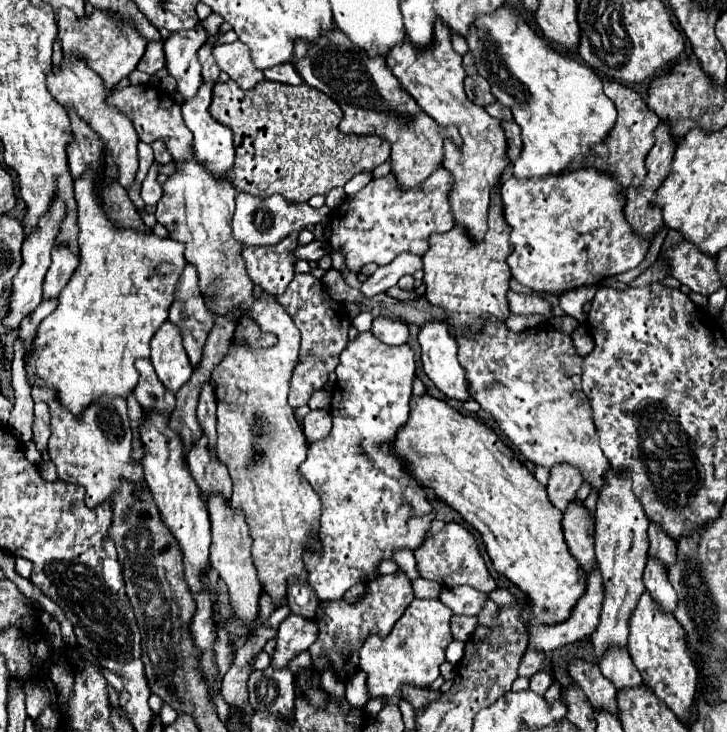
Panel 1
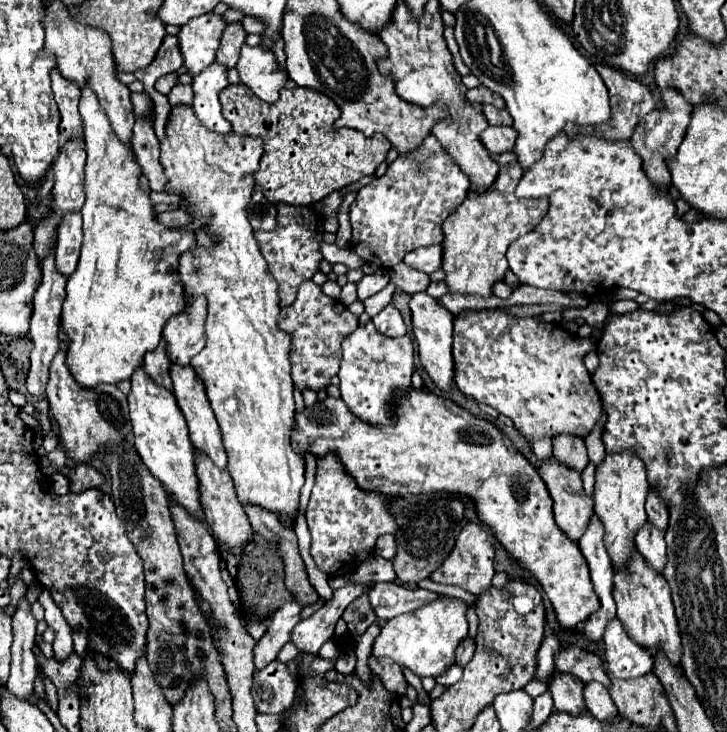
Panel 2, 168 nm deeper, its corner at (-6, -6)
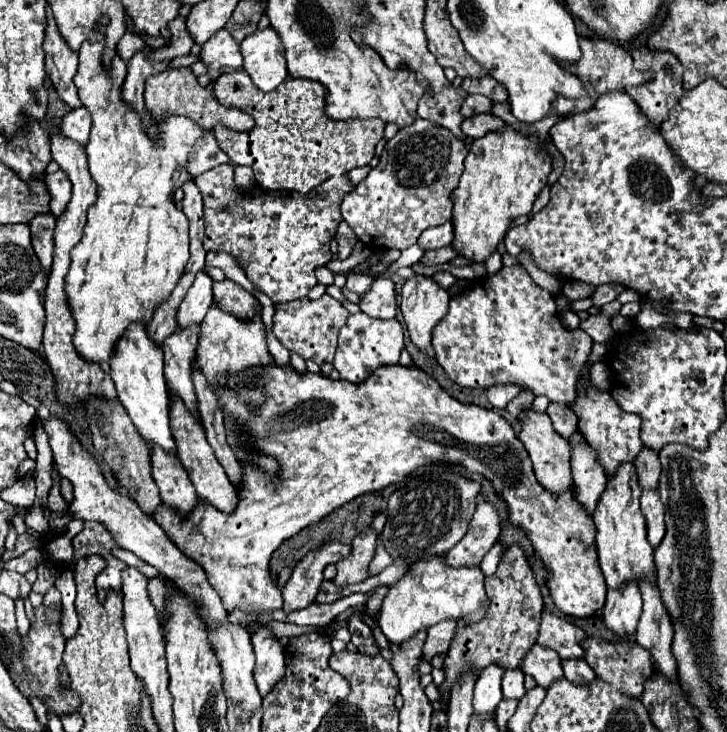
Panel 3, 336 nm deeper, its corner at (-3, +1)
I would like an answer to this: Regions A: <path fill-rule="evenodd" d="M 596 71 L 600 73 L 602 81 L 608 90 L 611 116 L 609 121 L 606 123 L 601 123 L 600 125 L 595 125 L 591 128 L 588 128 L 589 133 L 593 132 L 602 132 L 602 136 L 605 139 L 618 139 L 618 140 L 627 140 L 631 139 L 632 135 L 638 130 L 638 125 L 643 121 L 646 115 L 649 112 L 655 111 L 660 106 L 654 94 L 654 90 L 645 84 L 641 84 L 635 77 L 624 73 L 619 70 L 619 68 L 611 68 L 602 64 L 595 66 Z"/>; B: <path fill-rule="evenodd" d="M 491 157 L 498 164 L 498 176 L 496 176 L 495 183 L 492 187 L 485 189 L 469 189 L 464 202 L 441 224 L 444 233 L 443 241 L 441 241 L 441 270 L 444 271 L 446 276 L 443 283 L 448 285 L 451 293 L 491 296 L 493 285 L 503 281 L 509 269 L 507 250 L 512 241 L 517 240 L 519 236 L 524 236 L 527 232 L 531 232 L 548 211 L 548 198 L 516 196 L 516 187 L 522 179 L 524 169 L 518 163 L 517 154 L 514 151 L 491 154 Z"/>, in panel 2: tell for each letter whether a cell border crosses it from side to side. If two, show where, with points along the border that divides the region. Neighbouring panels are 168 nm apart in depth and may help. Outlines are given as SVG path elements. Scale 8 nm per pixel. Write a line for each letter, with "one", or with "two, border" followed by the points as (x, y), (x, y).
A: one
B: one

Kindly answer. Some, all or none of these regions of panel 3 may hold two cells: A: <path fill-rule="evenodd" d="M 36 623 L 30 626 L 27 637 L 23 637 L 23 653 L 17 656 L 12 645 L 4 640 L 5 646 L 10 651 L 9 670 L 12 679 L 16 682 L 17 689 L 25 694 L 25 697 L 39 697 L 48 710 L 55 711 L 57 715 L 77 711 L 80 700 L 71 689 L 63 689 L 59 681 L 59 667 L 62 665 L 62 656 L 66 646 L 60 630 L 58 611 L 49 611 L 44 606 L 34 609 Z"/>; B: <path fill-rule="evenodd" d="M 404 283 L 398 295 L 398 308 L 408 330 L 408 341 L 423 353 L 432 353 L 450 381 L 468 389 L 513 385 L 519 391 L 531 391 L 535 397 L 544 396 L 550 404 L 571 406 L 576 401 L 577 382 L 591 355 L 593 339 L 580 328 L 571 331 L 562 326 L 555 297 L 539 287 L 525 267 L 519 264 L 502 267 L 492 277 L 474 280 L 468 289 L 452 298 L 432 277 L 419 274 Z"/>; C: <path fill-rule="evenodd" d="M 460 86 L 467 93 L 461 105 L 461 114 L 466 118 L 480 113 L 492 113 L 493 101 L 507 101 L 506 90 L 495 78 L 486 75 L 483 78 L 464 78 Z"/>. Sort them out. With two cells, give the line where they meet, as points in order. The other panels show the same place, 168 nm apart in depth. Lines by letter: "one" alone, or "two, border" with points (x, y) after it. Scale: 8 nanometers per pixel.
A: one
B: two, border (450, 298), (447, 311), (432, 331), (431, 352)
C: two, border (467, 95), (469, 93), (479, 93), (493, 100)

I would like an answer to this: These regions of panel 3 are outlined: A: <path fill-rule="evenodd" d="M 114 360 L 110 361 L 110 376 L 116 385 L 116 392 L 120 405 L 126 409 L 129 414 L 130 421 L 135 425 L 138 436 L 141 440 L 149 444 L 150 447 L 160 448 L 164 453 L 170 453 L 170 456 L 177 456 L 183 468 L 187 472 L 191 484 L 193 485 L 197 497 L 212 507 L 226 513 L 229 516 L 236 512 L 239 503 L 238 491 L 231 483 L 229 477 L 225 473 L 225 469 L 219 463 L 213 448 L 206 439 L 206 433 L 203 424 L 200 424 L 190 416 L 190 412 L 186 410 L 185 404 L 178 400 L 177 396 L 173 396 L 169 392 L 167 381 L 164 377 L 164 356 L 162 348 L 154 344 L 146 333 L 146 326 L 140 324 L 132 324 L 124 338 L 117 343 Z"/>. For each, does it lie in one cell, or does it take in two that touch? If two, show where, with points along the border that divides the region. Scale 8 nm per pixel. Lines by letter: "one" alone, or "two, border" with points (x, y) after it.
A: two, border (170, 394), (171, 415), (169, 424), (176, 444), (176, 455)

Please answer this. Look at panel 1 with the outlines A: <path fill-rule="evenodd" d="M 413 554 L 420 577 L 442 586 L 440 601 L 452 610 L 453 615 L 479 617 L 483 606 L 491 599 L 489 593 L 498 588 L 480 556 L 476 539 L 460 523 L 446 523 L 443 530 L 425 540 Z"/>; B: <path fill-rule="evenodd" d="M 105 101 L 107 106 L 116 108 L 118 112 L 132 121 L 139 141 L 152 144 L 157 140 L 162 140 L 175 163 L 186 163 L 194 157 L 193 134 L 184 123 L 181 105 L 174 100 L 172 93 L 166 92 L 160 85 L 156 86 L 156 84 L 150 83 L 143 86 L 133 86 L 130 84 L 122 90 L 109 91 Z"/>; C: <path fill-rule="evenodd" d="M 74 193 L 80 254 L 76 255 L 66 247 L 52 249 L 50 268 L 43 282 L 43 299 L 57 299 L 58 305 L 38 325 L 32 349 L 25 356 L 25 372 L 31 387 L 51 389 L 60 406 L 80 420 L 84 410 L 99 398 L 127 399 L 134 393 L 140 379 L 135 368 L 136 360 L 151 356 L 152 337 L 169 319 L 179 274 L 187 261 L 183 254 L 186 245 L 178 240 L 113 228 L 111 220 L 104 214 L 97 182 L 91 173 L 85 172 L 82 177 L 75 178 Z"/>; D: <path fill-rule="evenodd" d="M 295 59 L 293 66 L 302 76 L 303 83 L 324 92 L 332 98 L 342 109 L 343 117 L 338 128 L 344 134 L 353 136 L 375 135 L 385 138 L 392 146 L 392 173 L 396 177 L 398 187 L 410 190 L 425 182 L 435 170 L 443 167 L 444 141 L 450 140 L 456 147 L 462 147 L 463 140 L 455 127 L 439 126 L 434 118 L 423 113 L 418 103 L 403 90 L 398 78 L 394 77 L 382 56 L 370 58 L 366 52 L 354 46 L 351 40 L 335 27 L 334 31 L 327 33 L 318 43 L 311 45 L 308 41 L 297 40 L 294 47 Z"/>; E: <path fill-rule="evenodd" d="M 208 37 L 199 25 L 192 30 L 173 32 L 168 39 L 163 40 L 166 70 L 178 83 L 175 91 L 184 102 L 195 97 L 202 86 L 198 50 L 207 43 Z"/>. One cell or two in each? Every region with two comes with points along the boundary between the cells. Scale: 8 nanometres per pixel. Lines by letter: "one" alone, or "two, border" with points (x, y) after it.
A: two, border (442, 587), (466, 584), (488, 593)
B: one
C: two, border (79, 255), (78, 265), (57, 299)
D: one
E: one

